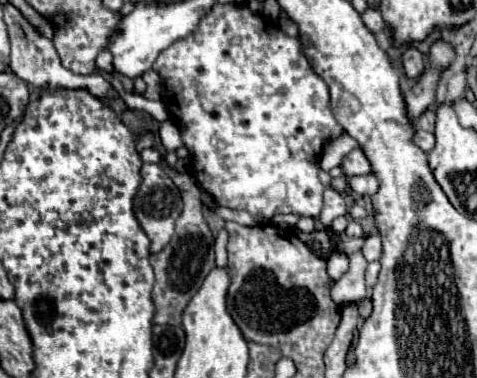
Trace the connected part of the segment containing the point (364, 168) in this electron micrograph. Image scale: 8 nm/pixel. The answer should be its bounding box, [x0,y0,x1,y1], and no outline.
[341,149,371,177]

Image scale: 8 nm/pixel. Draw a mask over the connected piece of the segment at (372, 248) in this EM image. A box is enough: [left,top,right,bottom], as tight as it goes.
[361,234,382,262]

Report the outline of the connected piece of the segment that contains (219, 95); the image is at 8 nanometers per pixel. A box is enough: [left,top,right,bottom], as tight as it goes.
[153,5,343,217]

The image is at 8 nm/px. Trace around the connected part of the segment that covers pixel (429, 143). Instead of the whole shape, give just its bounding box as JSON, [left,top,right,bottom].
[415,129,435,151]

